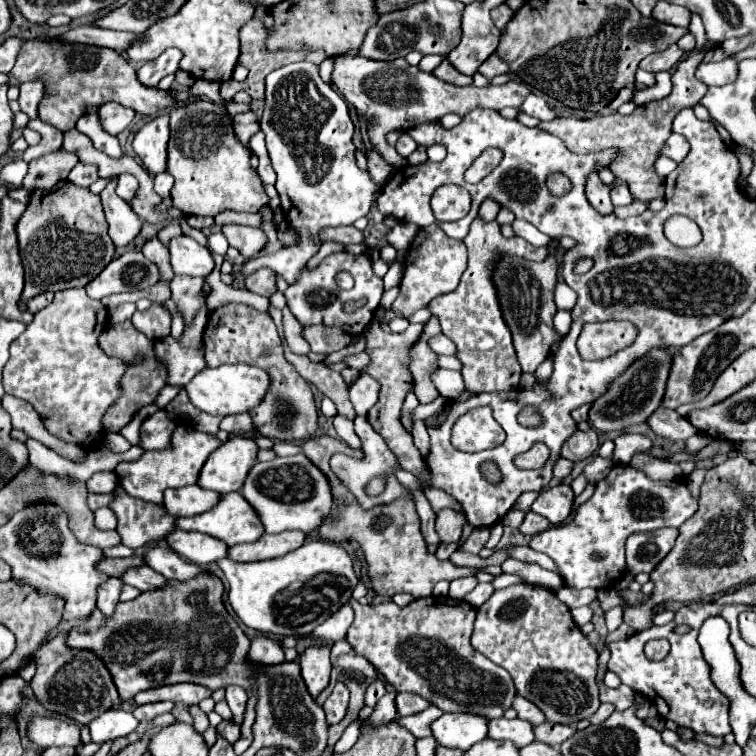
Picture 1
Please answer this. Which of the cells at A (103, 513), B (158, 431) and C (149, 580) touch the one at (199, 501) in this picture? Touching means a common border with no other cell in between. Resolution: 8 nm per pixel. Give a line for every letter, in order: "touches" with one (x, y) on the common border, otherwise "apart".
A: apart
B: apart
C: apart

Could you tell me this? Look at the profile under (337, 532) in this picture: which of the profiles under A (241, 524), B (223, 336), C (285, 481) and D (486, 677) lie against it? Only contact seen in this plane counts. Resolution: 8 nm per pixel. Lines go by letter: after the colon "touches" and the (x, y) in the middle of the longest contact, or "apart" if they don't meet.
A: apart
B: touches (308, 438)
C: touches (330, 483)
D: touches (423, 597)

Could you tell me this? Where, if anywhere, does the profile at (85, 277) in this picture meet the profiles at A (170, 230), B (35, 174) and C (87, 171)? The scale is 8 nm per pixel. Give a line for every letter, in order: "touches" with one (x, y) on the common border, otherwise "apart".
A: apart
B: touches (51, 189)
C: touches (76, 184)

